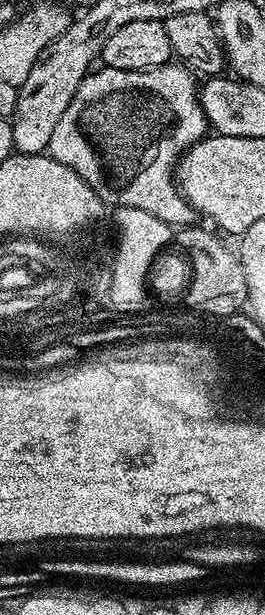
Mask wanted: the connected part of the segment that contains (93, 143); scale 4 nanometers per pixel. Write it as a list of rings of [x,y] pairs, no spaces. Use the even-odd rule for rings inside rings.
[[[176,61],[145,71],[106,66],[89,71],[82,85],[78,85],[78,93],[74,93],[70,105],[66,105],[62,121],[58,121],[54,128],[47,154],[54,161],[74,169],[74,173],[78,173],[78,177],[98,193],[105,205],[146,209],[146,213],[154,213],[154,217],[169,225],[191,224],[194,212],[181,195],[174,172],[180,156],[210,131],[208,118],[200,104],[198,79],[196,83],[195,78],[197,76],[187,66]]]

